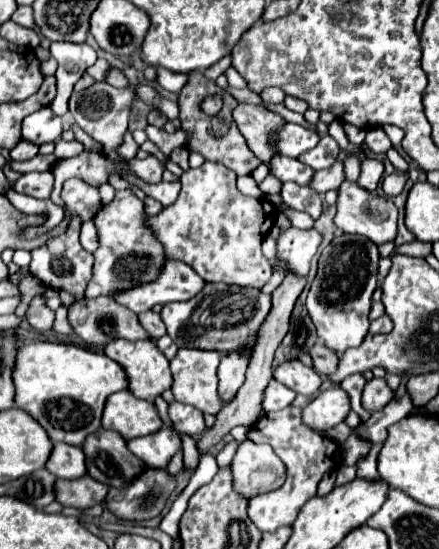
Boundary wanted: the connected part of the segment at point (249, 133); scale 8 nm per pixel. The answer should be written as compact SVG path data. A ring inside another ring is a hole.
M238 102L232 116L234 122L238 124L238 130L246 138L250 150L268 166L268 160L276 152L270 152L270 148L266 148L266 132L270 132L270 128L278 128L278 124L284 124L286 120L270 112L262 104L246 104L246 102Z

